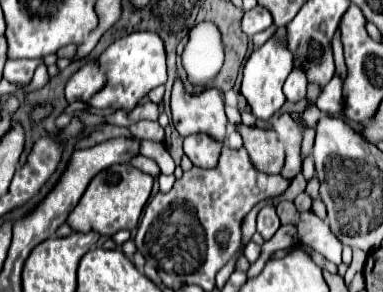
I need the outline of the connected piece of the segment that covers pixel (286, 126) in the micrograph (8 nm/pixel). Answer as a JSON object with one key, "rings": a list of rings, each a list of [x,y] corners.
{"rings":[[[281,113],[271,127],[277,133],[279,143],[285,147],[285,165],[281,169],[281,177],[287,177],[289,181],[295,179],[295,175],[301,173],[301,129],[291,119],[289,113]]]}

